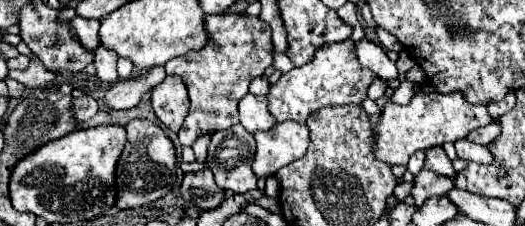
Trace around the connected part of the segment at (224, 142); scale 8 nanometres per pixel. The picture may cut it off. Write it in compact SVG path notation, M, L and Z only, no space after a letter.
M234 125L232 129L226 131L216 131L210 139L208 145L208 157L206 157L206 167L214 173L214 179L222 191L230 191L234 195L238 193L248 193L256 189L256 175L252 171L252 159L256 153L256 143L252 133L248 133L242 125Z

